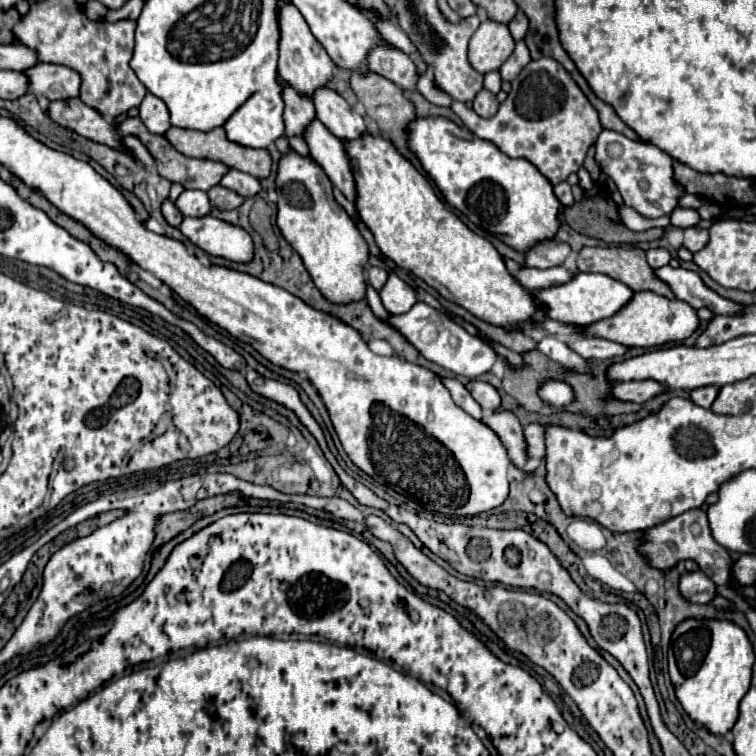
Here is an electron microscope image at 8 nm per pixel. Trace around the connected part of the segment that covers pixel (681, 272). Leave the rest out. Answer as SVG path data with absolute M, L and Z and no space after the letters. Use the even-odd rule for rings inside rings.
M667 265L667 267L661 267L661 269L655 269L655 275L673 289L673 293L677 295L677 299L685 301L693 309L707 307L707 309L713 311L713 315L741 313L741 309L745 309L743 303L735 303L735 301L723 299L715 291L711 291L701 281L701 277L695 271L681 269L681 267L673 269L671 265Z

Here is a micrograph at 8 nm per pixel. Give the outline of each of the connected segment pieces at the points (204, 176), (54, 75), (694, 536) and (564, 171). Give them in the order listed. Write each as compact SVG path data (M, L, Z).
M135 117L135 119L125 119L123 123L121 123L121 133L123 135L135 135L135 137L139 137L141 139L141 143L149 149L149 153L153 155L153 159L155 159L155 165L157 165L157 173L161 175L161 177L165 177L165 179L169 179L169 181L173 181L173 183L181 183L185 189L201 189L201 191L209 191L213 185L217 185L219 181L221 181L221 177L225 177L225 173L229 171L223 163L219 163L219 161L209 161L209 159L193 159L193 157L185 157L185 155L181 155L165 137L157 137L157 135L153 135L153 133L149 133L147 129L145 129L145 125L141 123L141 119L139 117Z
M37 63L23 73L29 73L29 91L35 95L45 95L47 99L69 99L79 95L81 77L69 67Z
M691 509L685 511L665 523L659 523L655 527L651 527L649 531L643 533L643 541L639 545L639 553L649 561L649 565L653 569L659 569L663 573L669 573L673 567L677 567L679 561L687 561L693 559L697 561L697 565L701 567L701 571L715 581L715 585L731 585L731 557L727 553L725 547L721 547L711 531L709 531L709 523L707 523L707 515L703 509Z
M551 57L531 61L519 73L519 77L511 83L507 99L493 117L483 119L461 101L453 101L451 109L473 135L495 143L509 157L523 157L531 161L553 185L565 181L583 165L587 149L595 143L603 129L597 111L583 91Z

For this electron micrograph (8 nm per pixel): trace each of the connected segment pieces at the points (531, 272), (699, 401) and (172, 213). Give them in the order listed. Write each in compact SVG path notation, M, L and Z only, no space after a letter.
M563 265L559 267L551 267L551 269L525 269L521 267L515 275L517 283L529 291L537 291L543 287L553 287L553 285L561 285L567 283L573 273L569 273Z
M709 385L709 387L693 389L693 391L689 393L689 397L691 397L691 401L693 401L695 405L699 405L699 407L703 407L703 409L709 409L709 407L711 407L711 403L715 401L717 393L719 393L719 387Z
M167 199L165 203L163 203L163 207L161 207L161 211L163 211L163 217L165 217L165 221L171 225L171 227L179 227L181 225L181 221L183 221L183 215L181 215L181 211Z

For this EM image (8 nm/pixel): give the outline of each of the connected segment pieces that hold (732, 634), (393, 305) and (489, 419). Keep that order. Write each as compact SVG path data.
M683 621L671 635L669 675L681 707L713 735L725 735L739 717L739 703L751 685L755 651L741 627L729 621Z
M393 271L389 273L387 283L385 283L383 289L379 291L379 297L381 297L381 301L383 301L383 307L385 307L391 315L407 313L407 311L415 305L415 301L417 301L415 291L413 291L403 279L399 279Z
M493 411L483 417L483 423L497 433L501 443L507 447L511 461L521 467L527 461L525 443L523 443L523 427L519 419L511 411Z

